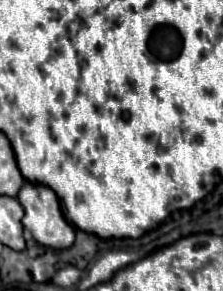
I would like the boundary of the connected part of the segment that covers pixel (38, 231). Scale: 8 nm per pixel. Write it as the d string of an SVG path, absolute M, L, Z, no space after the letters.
M25 183L21 187L17 199L19 199L19 203L25 209L25 215L23 215L21 223L23 223L25 229L29 229L33 233L37 243L41 243L43 247L49 247L49 249L69 249L75 243L75 229L65 221L65 217L61 213L59 199L49 187Z

